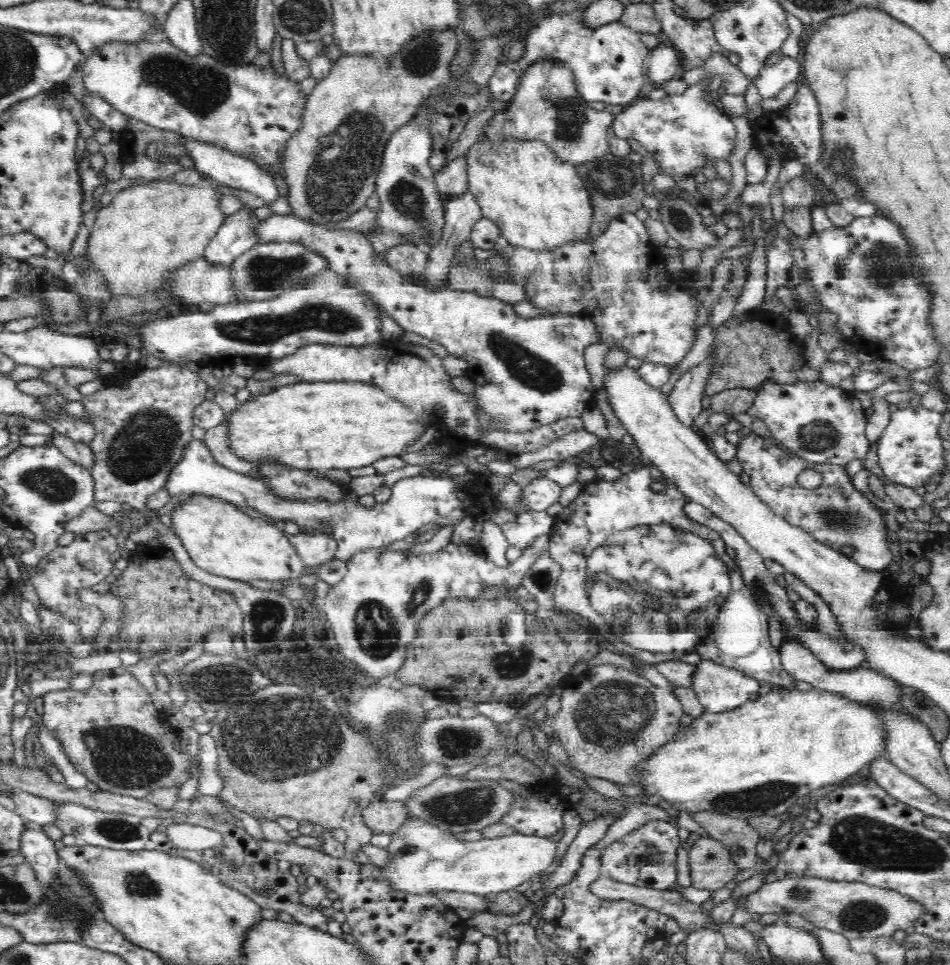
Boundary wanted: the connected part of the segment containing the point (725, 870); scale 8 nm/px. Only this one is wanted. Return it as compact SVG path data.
M711 838L691 844L689 857L692 887L698 890L720 890L739 872L724 846Z

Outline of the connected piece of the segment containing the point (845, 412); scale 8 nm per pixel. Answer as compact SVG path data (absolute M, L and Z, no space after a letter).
M797 380L796 383L788 385L768 383L757 391L753 406L745 414L764 421L777 444L785 447L810 464L820 462L847 464L854 458L862 459L863 456L866 456L866 452L868 452L871 445L865 435L868 417L862 408L860 400L855 397L855 391L831 388L819 380L815 382Z

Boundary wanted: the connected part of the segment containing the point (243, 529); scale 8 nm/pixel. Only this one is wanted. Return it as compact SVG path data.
M195 495L191 501L179 505L172 512L172 518L177 536L194 564L212 575L245 583L292 580L296 585L298 578L318 574L318 568L308 570L282 528L274 528L260 519L250 519L232 503Z

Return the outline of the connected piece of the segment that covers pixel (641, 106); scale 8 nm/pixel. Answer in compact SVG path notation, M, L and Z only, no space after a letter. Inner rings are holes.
M699 82L697 85L688 86L686 89L684 89L684 92L682 92L682 94L669 94L669 95L667 94L663 99L658 99L658 100L650 98L639 99L635 103L632 103L628 108L626 108L620 114L615 116L615 118L613 119L613 127L612 127L614 134L620 139L626 139L626 140L636 139L636 141L639 141L640 144L642 144L642 146L644 146L645 149L648 152L650 152L650 154L652 154L657 164L665 171L666 174L669 175L673 175L675 173L686 173L693 175L695 169L703 167L707 163L710 163L712 165L713 158L727 159L727 157L731 153L731 150L734 148L734 143L737 136L736 127L734 127L734 123L730 121L730 116L728 114L725 114L722 110L718 110L710 100L705 100L702 97L701 90L703 86L704 84Z

